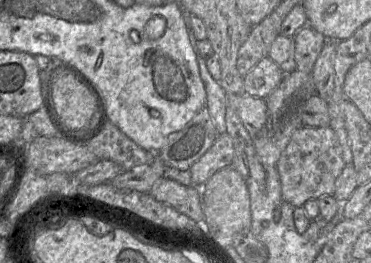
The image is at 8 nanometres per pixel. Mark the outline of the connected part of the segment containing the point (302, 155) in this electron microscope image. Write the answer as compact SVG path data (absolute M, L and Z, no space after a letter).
M329 126L300 127L292 133L275 165L280 178L281 196L293 207L301 207L307 200L332 195L335 180L344 166L341 146Z

